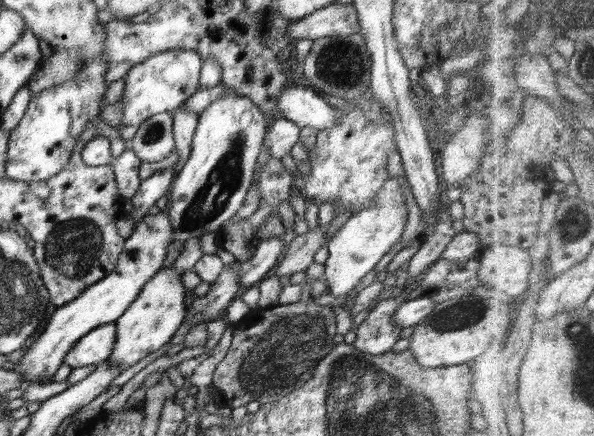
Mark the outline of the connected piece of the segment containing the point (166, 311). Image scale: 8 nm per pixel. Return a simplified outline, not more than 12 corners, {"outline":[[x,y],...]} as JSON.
{"outline":[[161,268],[119,319],[107,363],[120,373],[161,349],[188,306]]}

